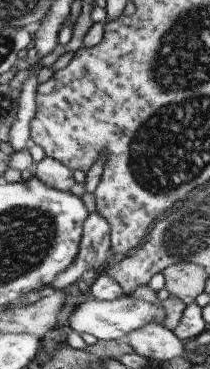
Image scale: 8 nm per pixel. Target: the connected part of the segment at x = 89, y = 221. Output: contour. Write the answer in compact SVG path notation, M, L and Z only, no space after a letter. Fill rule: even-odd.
M95 210L85 219L81 233L81 244L72 265L59 273L49 289L60 291L66 285L76 282L88 269L102 271L106 259L111 255L109 244L109 223Z

